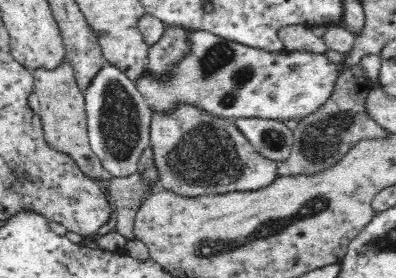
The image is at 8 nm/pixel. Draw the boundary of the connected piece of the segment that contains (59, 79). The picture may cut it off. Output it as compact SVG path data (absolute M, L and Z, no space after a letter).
M64 60L57 69L35 69L33 75L32 92L40 103L40 122L49 149L70 155L85 176L95 181L106 178L107 171L90 147L84 93L76 82L73 68Z

